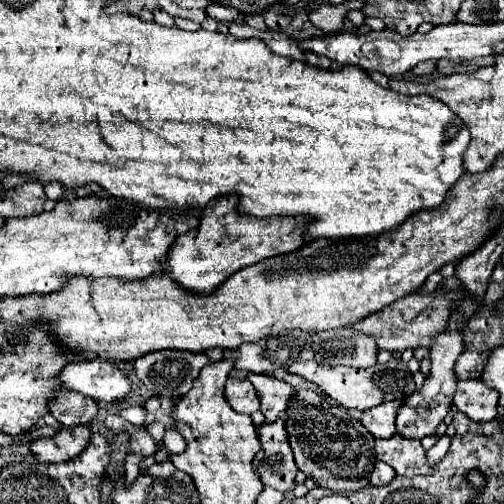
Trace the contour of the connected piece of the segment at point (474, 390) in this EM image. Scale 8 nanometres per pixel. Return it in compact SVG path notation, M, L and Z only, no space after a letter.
M460 380L454 392L454 406L470 420L488 422L496 418L498 392L488 388L482 380Z

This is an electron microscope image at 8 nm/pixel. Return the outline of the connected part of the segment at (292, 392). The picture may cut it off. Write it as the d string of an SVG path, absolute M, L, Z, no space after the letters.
M248 374L248 380L254 384L260 396L260 410L266 416L266 422L276 422L282 412L288 408L288 402L296 396L296 388L264 374Z

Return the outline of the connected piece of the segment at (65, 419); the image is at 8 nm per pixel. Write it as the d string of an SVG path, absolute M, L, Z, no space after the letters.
M58 390L56 398L48 402L50 414L62 424L62 426L78 426L78 424L90 424L96 418L98 404L90 402L88 398L82 398L76 392L70 390Z

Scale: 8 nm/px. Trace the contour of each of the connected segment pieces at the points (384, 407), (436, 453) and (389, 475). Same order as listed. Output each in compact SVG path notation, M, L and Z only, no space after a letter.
M394 400L394 402L384 402L368 412L364 412L362 416L362 424L364 428L368 428L368 432L374 438L388 438L396 434L396 412L402 406L402 400Z
M440 436L438 438L438 442L428 450L428 460L432 460L432 464L436 464L436 462L440 462L442 458L444 458L444 454L448 452L448 448L450 448L450 436Z
M376 462L372 476L370 476L370 486L386 486L392 480L394 480L392 468L388 468L388 464L384 464L384 462Z

